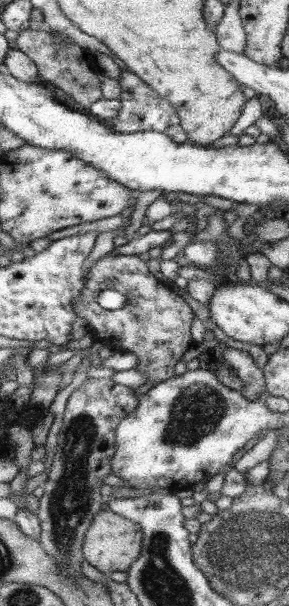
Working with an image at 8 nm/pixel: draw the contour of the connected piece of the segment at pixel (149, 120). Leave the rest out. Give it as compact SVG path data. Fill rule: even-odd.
M123 71L118 79L122 88L121 110L113 121L113 130L122 133L155 131L165 133L178 143L188 141L188 134L181 128L176 108L165 97L154 91L140 76L133 71Z

